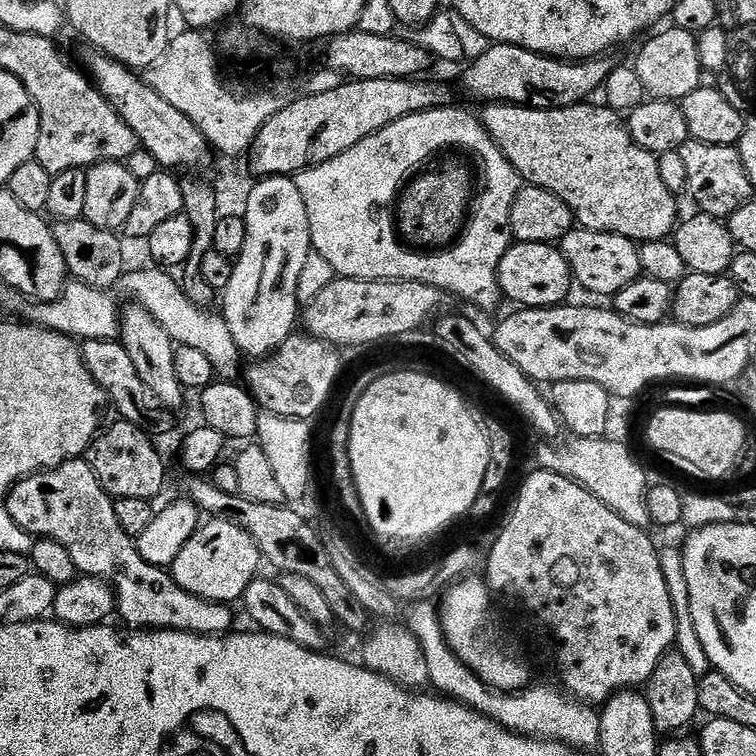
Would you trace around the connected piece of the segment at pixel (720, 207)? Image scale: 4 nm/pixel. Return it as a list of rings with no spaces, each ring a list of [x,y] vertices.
[[[689,139],[679,149],[678,157],[684,163],[684,176],[688,179],[688,192],[701,213],[727,218],[732,212],[753,199],[754,186],[744,170],[737,149],[731,144],[703,144]]]

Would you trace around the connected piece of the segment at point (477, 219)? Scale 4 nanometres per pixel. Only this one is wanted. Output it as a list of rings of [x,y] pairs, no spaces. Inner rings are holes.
[[[452,107],[431,108],[425,112],[412,112],[406,118],[398,118],[398,122],[390,122],[382,130],[362,138],[358,146],[350,146],[350,150],[338,154],[338,158],[330,158],[330,162],[307,168],[295,177],[295,181],[302,194],[302,202],[306,202],[306,214],[313,217],[310,222],[313,249],[320,250],[324,244],[324,224],[319,216],[345,216],[344,228],[349,232],[348,252],[352,257],[349,260],[339,260],[336,256],[329,258],[328,264],[336,271],[337,277],[345,280],[413,280],[434,286],[441,293],[448,295],[449,292],[460,300],[469,300],[480,308],[496,308],[502,301],[498,279],[500,262],[513,243],[512,230],[508,227],[510,210],[522,187],[522,177],[500,153],[479,119],[460,108]],[[443,148],[465,148],[484,163],[484,168],[488,171],[484,176],[484,184],[488,187],[488,204],[482,205],[480,211],[471,213],[462,235],[455,243],[443,250],[425,254],[420,250],[409,250],[398,239],[397,229],[394,227],[394,205],[406,181],[417,171],[415,168],[426,163],[435,152],[440,152]]]

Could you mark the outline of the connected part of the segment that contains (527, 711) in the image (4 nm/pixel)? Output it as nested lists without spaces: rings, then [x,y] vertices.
[[[431,600],[413,603],[407,610],[406,627],[414,639],[420,643],[421,654],[426,660],[428,683],[441,697],[451,698],[458,704],[473,708],[490,717],[518,736],[565,744],[569,749],[593,748],[600,746],[600,712],[595,707],[569,698],[563,691],[552,688],[529,686],[519,692],[497,692],[476,677],[452,652],[444,628],[440,624],[437,605]]]

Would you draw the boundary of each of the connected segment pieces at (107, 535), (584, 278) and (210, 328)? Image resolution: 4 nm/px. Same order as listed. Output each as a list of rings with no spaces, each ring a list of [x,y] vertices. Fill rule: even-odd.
[[[87,459],[67,460],[56,468],[37,472],[27,480],[14,485],[6,497],[8,513],[33,537],[58,542],[74,558],[77,573],[88,578],[107,578],[124,568],[124,577],[120,580],[118,590],[118,616],[125,620],[125,625],[136,630],[175,630],[178,632],[193,632],[196,636],[222,636],[233,631],[232,608],[226,604],[217,604],[214,600],[200,600],[190,595],[174,583],[171,575],[164,568],[156,568],[147,564],[136,549],[133,537],[127,536],[120,529],[116,517],[116,506],[113,497],[102,490],[92,465]]]
[[[577,227],[565,234],[563,240],[559,241],[558,248],[570,269],[570,276],[596,296],[615,297],[642,275],[637,241],[627,240],[618,234],[592,232],[589,228]]]
[[[164,270],[152,271],[156,272],[136,272],[133,274],[132,281],[128,284],[128,292],[132,295],[131,299],[139,304],[140,307],[145,308],[158,322],[158,326],[162,326],[162,330],[166,330],[166,334],[172,340],[173,345],[190,346],[190,350],[198,350],[201,354],[206,354],[206,358],[210,358],[210,362],[216,367],[217,377],[221,381],[239,381],[242,376],[242,364],[240,368],[242,353],[240,347],[234,342],[234,338],[230,334],[230,328],[225,323],[223,315],[216,313],[215,316],[215,311],[207,308],[199,308],[192,304],[186,294],[183,293],[181,281],[175,275],[169,274]]]

